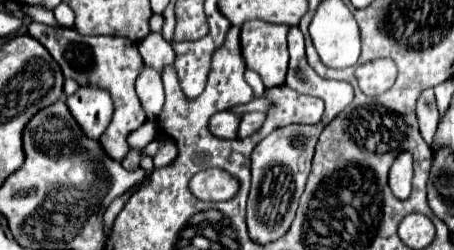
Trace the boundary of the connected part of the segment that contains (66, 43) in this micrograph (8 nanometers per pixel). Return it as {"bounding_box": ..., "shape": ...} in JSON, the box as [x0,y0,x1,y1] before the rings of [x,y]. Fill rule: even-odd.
{"bounding_box":[28,21,146,161],"shape":[[[34,21],[28,25],[28,33],[48,49],[48,53],[60,65],[66,79],[76,79],[80,85],[106,89],[112,95],[114,117],[106,133],[102,133],[100,143],[112,159],[122,161],[130,149],[126,143],[128,133],[146,123],[146,113],[134,91],[136,77],[140,75],[140,69],[144,65],[136,43],[126,41],[126,37],[106,37],[106,35],[86,37],[86,35],[80,35],[76,29],[58,29],[58,27],[48,27]]]}

